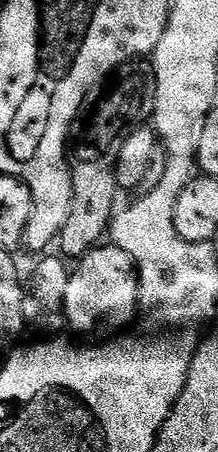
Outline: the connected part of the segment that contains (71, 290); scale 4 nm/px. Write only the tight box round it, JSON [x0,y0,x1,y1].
[63,244,140,335]

